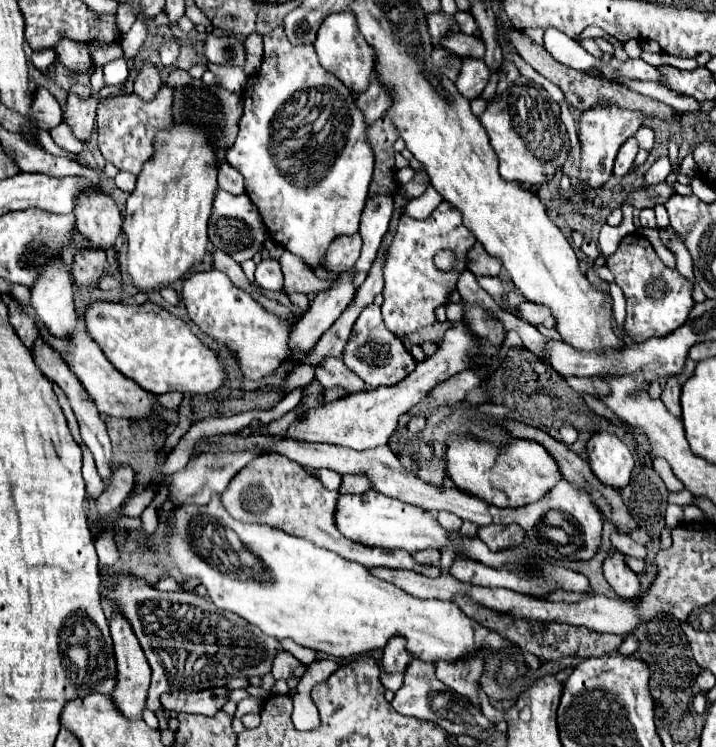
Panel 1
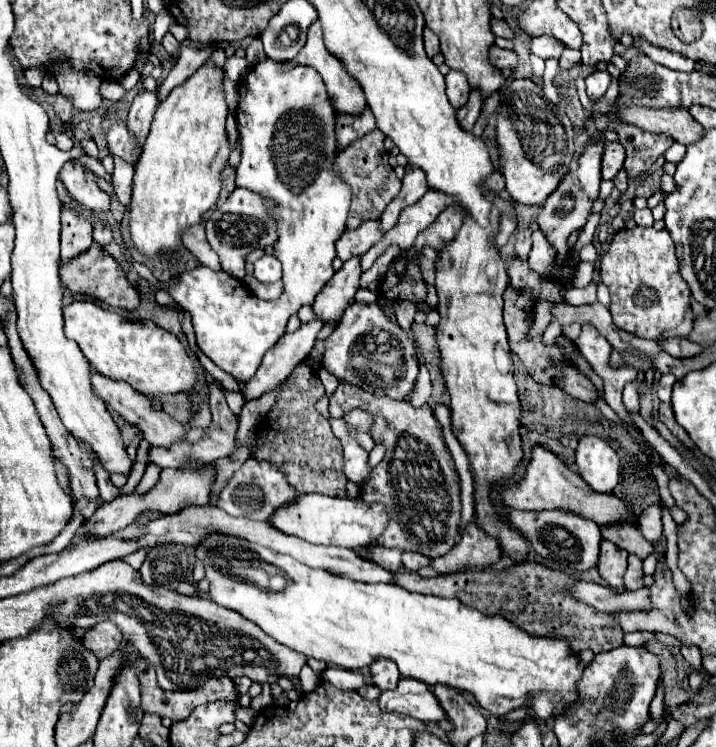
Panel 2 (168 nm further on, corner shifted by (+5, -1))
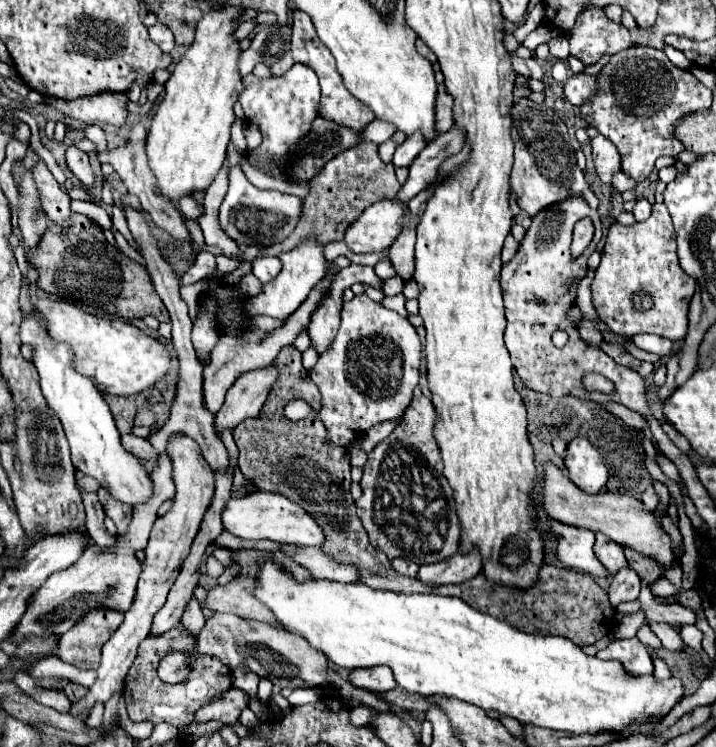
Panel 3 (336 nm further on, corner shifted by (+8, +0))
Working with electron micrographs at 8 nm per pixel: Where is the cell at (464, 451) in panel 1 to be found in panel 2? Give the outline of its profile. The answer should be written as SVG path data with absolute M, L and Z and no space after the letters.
M534 447L532 451L532 461L526 469L526 477L512 489L504 489L502 499L508 507L512 509L528 509L528 511L572 511L584 519L590 519L598 523L600 527L604 525L614 525L614 523L636 523L636 515L612 493L594 493L578 473L574 473L558 455L544 447Z

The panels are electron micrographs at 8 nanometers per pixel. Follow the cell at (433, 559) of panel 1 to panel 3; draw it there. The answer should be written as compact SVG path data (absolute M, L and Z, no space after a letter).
M395 558L395 560L391 560L391 564L393 564L393 568L395 568L399 574L405 574L405 576L415 576L417 570L419 570L417 564L407 562L407 560L403 560L403 558Z

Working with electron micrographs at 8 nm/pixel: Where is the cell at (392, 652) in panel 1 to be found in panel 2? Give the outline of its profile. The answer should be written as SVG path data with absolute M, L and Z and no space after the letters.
M378 659L376 663L372 663L370 677L372 677L372 683L382 691L394 689L400 681L400 673L396 671L396 665L390 659Z

